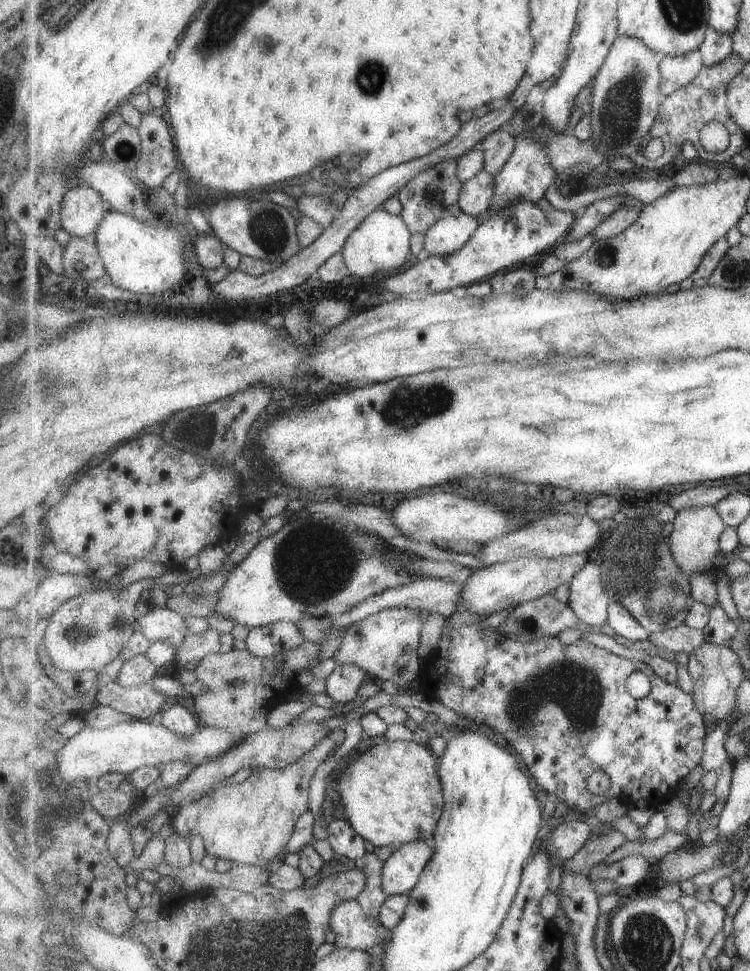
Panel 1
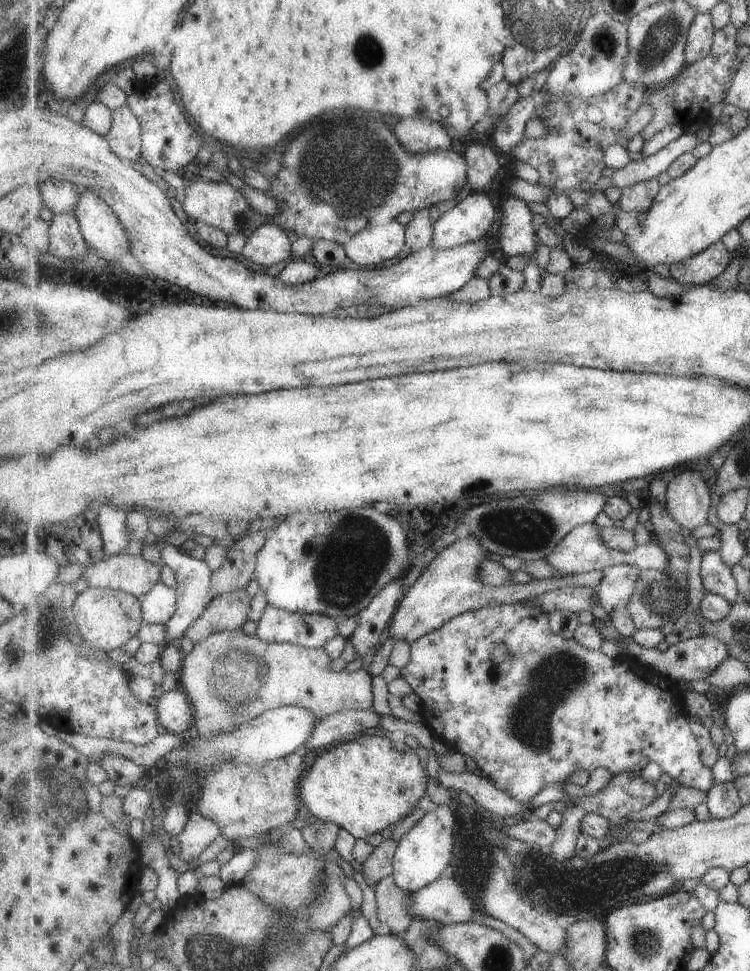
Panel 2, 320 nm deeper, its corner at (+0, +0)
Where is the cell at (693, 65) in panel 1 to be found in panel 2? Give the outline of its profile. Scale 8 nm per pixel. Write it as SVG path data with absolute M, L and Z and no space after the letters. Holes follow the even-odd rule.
M711 11L700 12L695 17L686 42L687 63L696 63L711 52L716 31Z

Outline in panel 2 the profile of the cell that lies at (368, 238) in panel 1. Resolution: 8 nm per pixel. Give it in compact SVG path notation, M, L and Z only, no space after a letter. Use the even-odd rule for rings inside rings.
M397 219L357 233L344 247L359 267L379 267L406 246L406 226Z

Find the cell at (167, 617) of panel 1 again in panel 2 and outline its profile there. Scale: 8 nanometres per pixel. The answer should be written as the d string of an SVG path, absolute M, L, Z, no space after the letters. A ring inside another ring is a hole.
M159 581L142 598L142 613L145 623L166 624L177 610L178 594L176 588Z

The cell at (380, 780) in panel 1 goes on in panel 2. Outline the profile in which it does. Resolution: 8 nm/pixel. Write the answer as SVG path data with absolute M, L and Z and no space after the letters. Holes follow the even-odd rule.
M365 732L317 757L300 786L302 805L317 819L338 824L355 839L399 824L425 796L430 778L417 752L404 741Z

